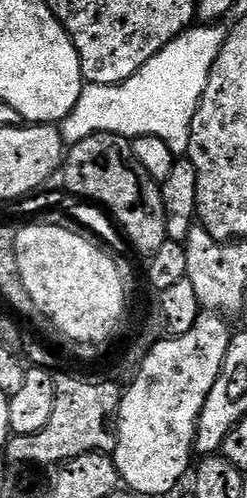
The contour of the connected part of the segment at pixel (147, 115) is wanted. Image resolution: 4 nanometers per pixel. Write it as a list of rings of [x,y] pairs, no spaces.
[[[193,26],[186,29],[181,36],[174,38],[174,42],[154,54],[154,58],[150,58],[150,62],[146,62],[146,66],[142,66],[129,80],[120,84],[85,83],[78,102],[74,102],[74,110],[70,110],[68,117],[58,125],[65,145],[82,142],[82,138],[90,138],[94,132],[129,138],[153,136],[162,138],[175,156],[183,157],[190,146],[194,114],[226,35],[220,26],[200,27],[204,28]]]

